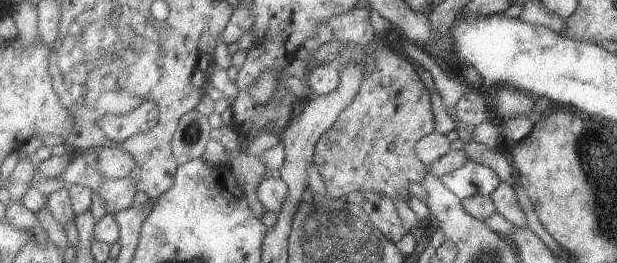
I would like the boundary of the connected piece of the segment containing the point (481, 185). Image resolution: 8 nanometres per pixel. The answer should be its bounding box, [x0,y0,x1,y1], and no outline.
[439,158,500,200]

